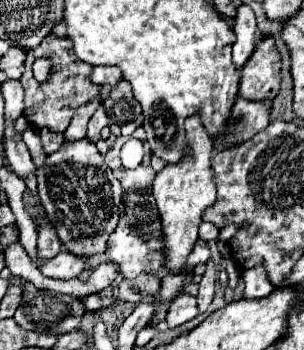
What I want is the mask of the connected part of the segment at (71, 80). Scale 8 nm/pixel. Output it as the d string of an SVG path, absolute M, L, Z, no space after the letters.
M33 53L27 55L27 61L25 61L25 75L21 77L21 83L25 87L25 117L27 121L35 127L35 129L43 129L43 127L49 127L51 131L55 133L63 133L67 127L69 127L69 121L75 113L75 109L95 97L99 97L99 85L91 83L91 65L83 63L83 61L77 61L77 67L71 67L71 65L65 65L63 69L67 71L61 71L61 67L53 71L53 75L39 87L37 81L33 81L33 73L31 73L31 63L35 61Z

